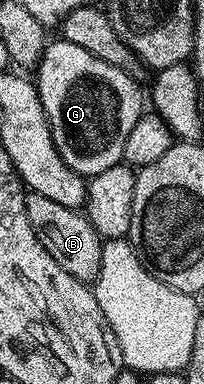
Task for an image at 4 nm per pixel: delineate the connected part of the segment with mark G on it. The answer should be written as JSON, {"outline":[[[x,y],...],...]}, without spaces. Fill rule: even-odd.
{"outline":[[[62,38],[52,39],[43,49],[43,56],[37,65],[38,72],[41,106],[53,134],[53,146],[57,146],[57,154],[61,154],[65,166],[72,168],[79,176],[90,178],[120,163],[129,133],[133,131],[133,126],[137,126],[137,118],[145,111],[144,93],[143,96],[139,93],[140,85],[133,77],[117,66],[109,66],[109,62],[101,62],[101,58],[89,54],[89,50],[81,50],[81,46],[73,46],[73,42]]]}

